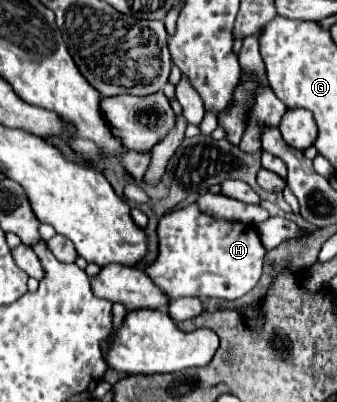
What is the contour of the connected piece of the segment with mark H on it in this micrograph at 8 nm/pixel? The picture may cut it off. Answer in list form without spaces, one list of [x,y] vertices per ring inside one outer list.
[[[197,202],[167,212],[159,220],[157,234],[159,258],[147,268],[147,274],[173,300],[183,296],[237,300],[251,292],[263,274],[267,250],[261,244],[257,228],[203,214]]]

